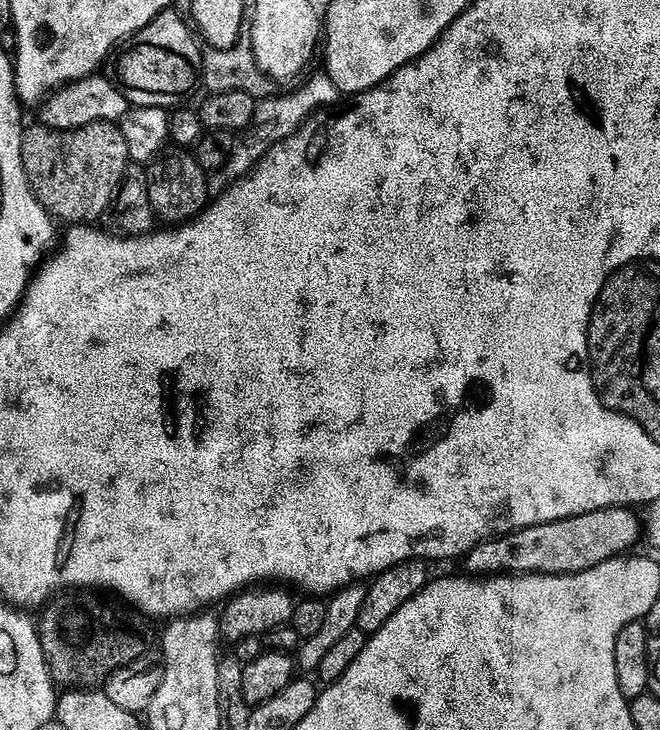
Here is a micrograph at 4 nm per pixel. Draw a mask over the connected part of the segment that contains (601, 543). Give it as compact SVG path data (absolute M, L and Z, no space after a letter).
M628 506L603 508L590 514L578 514L570 518L562 518L558 522L546 522L542 526L530 526L521 532L511 532L509 536L499 536L497 540L488 540L480 544L473 552L463 557L467 571L477 578L493 574L539 574L541 576L569 576L586 570L594 570L594 566L602 566L602 562L615 560L633 551L636 543L642 540L642 520L635 516Z

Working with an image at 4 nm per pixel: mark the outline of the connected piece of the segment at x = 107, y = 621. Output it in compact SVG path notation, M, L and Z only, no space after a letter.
M61 595L43 609L44 617L38 620L40 645L48 672L57 685L65 684L63 687L68 690L99 689L118 669L128 667L150 652L144 641L145 621L123 607L111 608L103 604L96 596L99 595Z

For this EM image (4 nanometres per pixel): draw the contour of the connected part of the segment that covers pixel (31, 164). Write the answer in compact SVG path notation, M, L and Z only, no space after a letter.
M94 122L90 126L82 126L78 130L63 132L43 126L24 128L22 138L22 162L24 173L32 192L48 215L57 221L65 220L68 226L88 226L105 215L116 199L120 183L128 172L129 158L126 150L126 138L122 134L119 123L107 124Z

